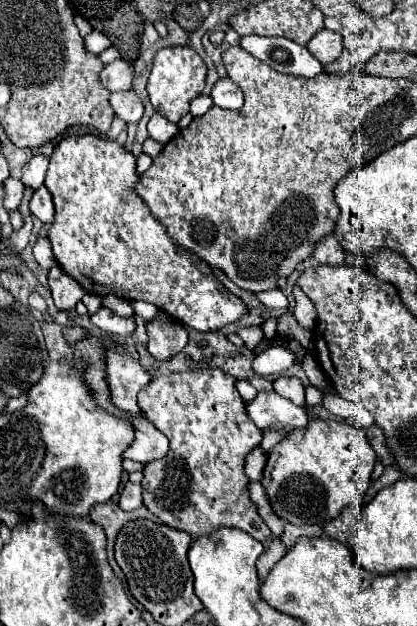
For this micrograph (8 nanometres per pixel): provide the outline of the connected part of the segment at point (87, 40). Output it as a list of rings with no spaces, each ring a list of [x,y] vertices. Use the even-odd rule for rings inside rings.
[[[92,31],[88,37],[84,37],[84,45],[86,45],[86,49],[90,51],[90,53],[102,53],[102,51],[106,51],[108,47],[112,47],[112,41],[104,35],[104,33],[100,33],[100,31]]]

